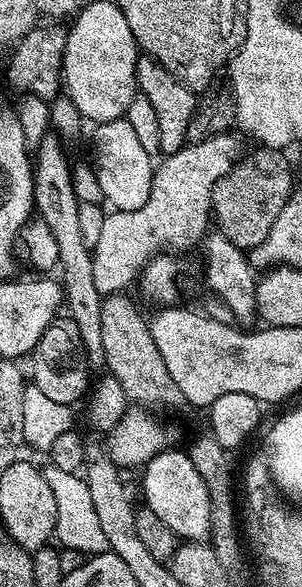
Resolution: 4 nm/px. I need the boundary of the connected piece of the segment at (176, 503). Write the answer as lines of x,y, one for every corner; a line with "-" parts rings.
167,449
154,455
141,468
142,474
142,495
145,506
152,509
152,513
156,513
156,517
160,517
160,521
164,521
164,525
168,525
168,529
172,529
172,533
176,533
179,540
182,541
206,541
210,538
210,522
212,521
212,509
210,508
210,494
208,493
208,485
204,485
204,477
200,477
200,473
196,471
196,465
192,465
189,454
185,450
174,451
175,449

